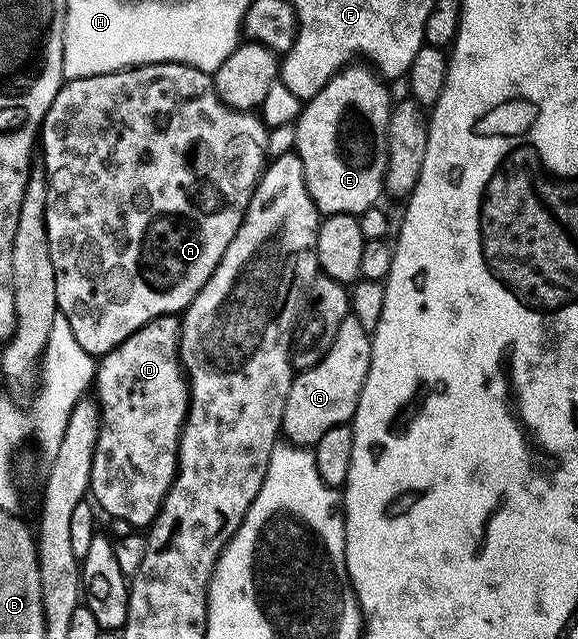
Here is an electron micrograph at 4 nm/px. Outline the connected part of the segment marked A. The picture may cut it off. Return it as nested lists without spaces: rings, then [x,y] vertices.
[[[149,62],[145,66],[129,66],[126,70],[64,81],[53,104],[49,104],[49,112],[45,112],[37,138],[41,143],[41,154],[43,150],[41,169],[47,178],[45,228],[49,240],[49,260],[53,260],[57,284],[58,313],[69,320],[69,328],[73,328],[73,336],[85,352],[92,356],[108,354],[117,348],[117,344],[133,336],[137,328],[155,318],[166,314],[178,315],[187,309],[209,276],[213,276],[217,264],[221,264],[221,256],[225,256],[225,248],[229,248],[229,240],[233,240],[233,236],[237,236],[237,228],[241,228],[249,200],[265,169],[268,129],[258,113],[226,106],[215,91],[214,77],[208,71],[186,66],[184,62]]]

